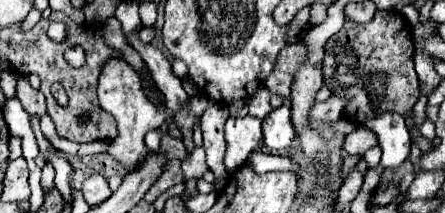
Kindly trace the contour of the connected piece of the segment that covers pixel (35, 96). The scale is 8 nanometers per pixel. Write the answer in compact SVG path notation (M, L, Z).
M19 76L17 92L19 92L21 106L25 106L29 116L43 116L45 114L45 96L39 90L31 88L28 76Z

